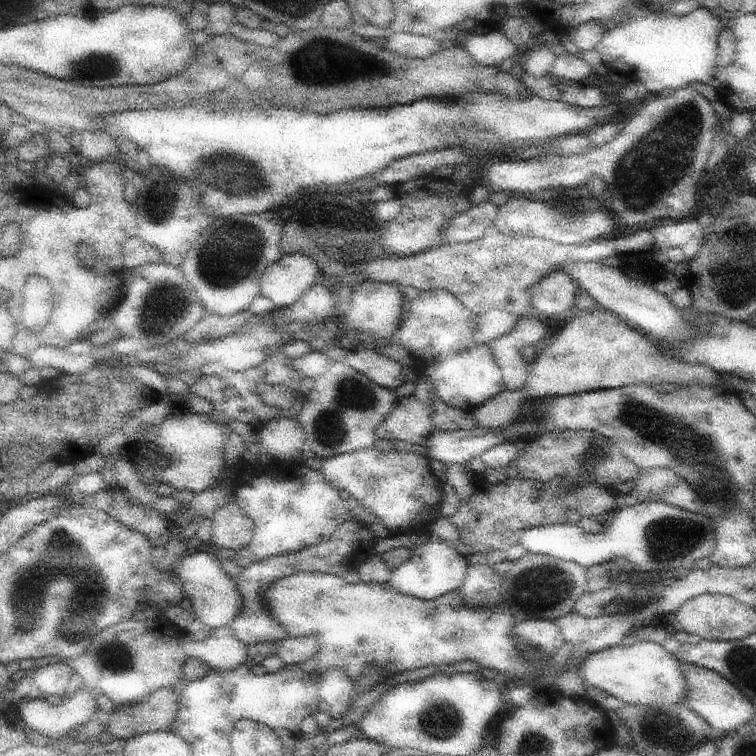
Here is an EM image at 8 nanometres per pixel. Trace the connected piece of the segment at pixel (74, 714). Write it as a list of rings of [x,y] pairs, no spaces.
[[[82,688],[72,698],[64,698],[60,705],[54,706],[44,699],[29,699],[26,704],[17,706],[17,714],[22,724],[28,724],[46,736],[58,738],[68,732],[76,724],[86,722],[86,708],[94,708],[98,712],[96,693]]]

